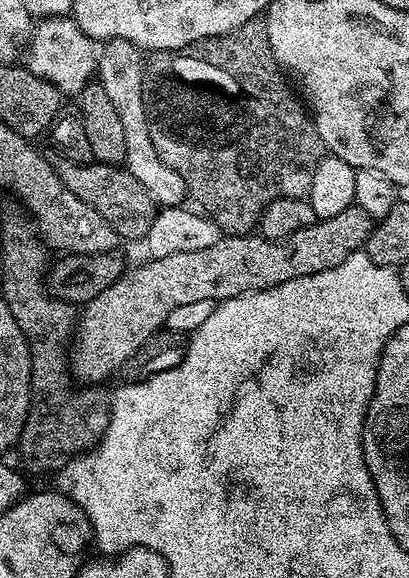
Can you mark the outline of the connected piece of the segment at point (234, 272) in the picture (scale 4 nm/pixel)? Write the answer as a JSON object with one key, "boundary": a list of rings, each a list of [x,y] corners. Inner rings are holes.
{"boundary":[[[352,206],[328,220],[316,219],[314,224],[280,240],[266,240],[258,234],[227,234],[213,242],[209,250],[169,254],[169,258],[148,259],[147,264],[128,267],[117,282],[82,305],[70,347],[73,370],[86,377],[91,386],[102,385],[102,380],[114,372],[116,375],[124,362],[166,325],[173,306],[206,300],[222,302],[242,292],[276,288],[281,282],[335,268],[366,245],[372,227],[371,215]]]}

